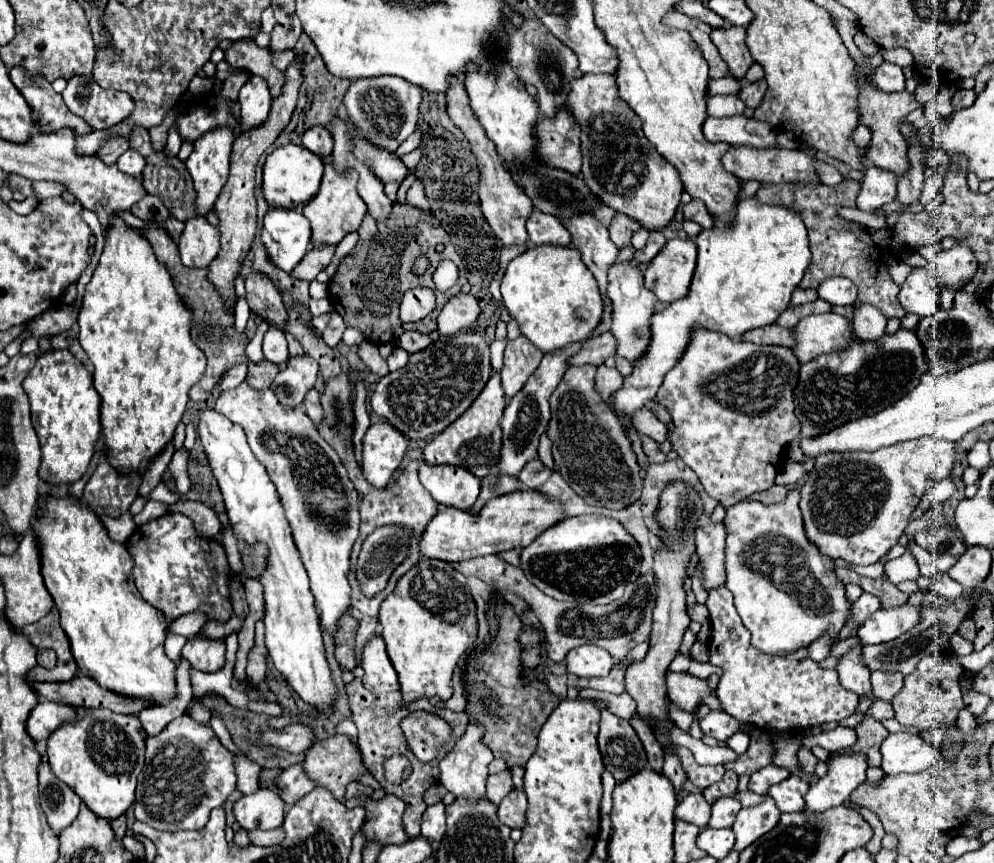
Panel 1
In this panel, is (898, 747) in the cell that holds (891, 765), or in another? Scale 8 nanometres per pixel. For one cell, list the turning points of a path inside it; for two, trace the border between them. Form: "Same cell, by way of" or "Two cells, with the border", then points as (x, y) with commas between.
Same cell, by way of (895, 757)

